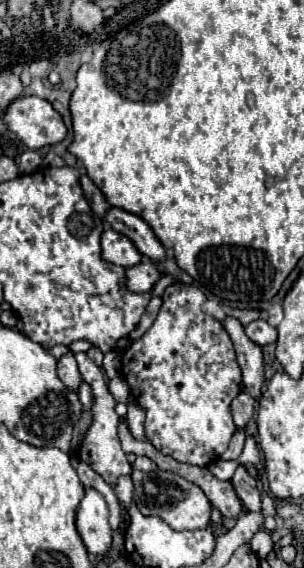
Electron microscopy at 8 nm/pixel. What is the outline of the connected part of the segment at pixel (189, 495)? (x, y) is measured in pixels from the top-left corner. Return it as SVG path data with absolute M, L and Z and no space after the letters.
M157 468L153 472L133 470L131 478L133 478L133 486L135 486L133 500L135 500L137 508L141 510L141 514L157 516L157 518L165 520L177 532L181 532L181 530L199 530L199 528L205 528L209 524L211 502L207 500L207 496L203 494L203 490L199 486L187 482L179 474L165 472L165 470Z

